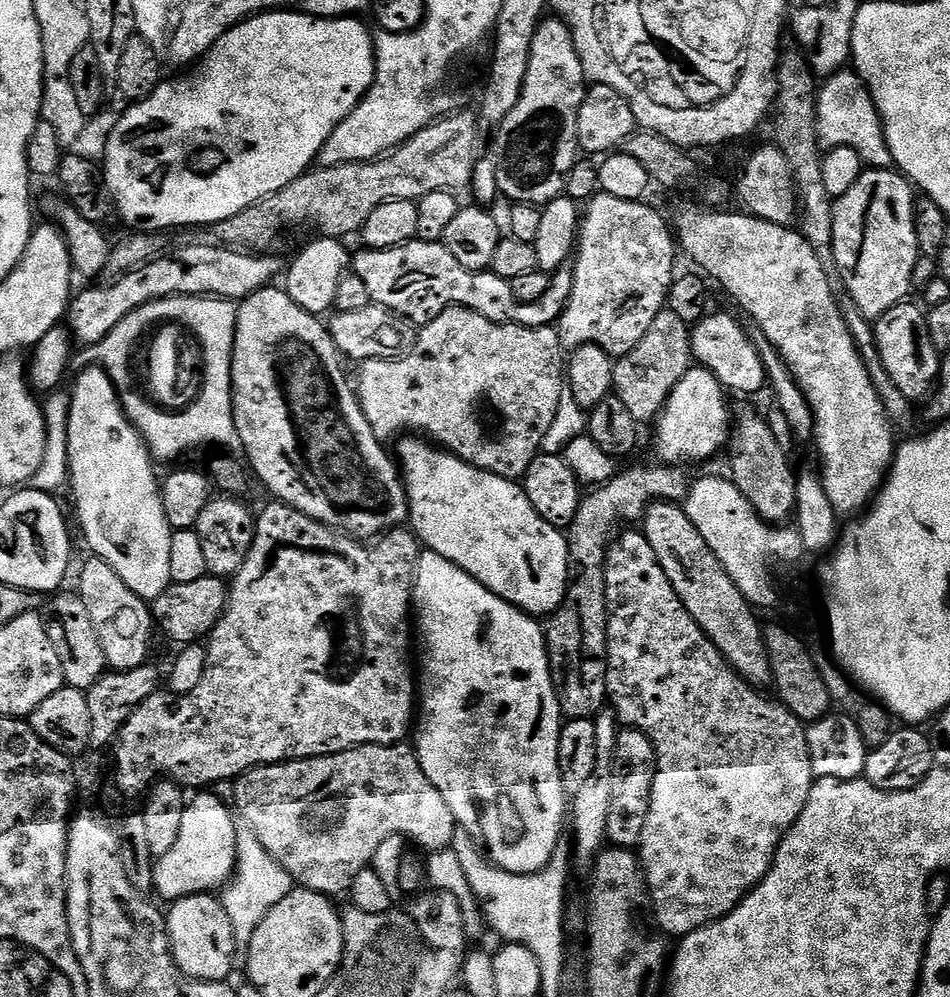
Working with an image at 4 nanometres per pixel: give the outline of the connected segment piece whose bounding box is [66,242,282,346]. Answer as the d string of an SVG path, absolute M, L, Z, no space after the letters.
M215 242L207 243L188 244L185 248L176 248L172 253L169 251L167 254L162 254L154 262L136 268L133 272L128 272L115 282L109 283L112 284L109 288L88 288L85 292L77 291L69 303L66 313L66 327L72 333L73 341L77 345L84 344L83 346L102 342L102 338L106 338L106 334L110 334L110 330L114 330L114 326L118 326L118 322L122 322L122 318L126 318L126 314L155 300L165 300L167 296L210 296L239 302L245 296L257 292L259 288L269 287L275 281L272 279L279 272L281 275L282 264L280 268L280 260L278 257L272 256L273 254L249 254L243 250L225 248Z

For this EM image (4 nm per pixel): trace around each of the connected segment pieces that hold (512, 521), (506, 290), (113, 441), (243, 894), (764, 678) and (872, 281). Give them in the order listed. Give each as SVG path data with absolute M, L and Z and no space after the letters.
M404 439L399 441L398 468L402 473L404 491L408 494L410 528L422 541L423 547L442 554L442 558L457 564L495 596L521 608L529 616L551 617L564 601L570 579L567 535L540 517L538 510L530 506L530 498L526 498L523 487L517 481L470 466L452 453L433 446L427 439Z
M417 239L390 250L360 250L354 256L354 271L358 278L362 278L362 282L366 282L366 290L370 290L372 303L396 312L416 326L429 324L447 308L459 306L474 310L495 324L546 328L559 321L572 289L572 270L565 266L551 273L546 294L542 294L538 302L519 304L514 298L509 281L490 270L466 270L458 262L458 258L454 258L454 254L444 248L443 243L431 244Z
M88 366L72 388L69 412L70 491L84 540L99 559L118 570L118 578L146 602L157 600L169 584L170 542L174 529L162 510L154 461L139 430L128 420L116 387L104 369Z
M247 826L241 827L236 833L236 871L232 873L232 879L222 892L224 909L226 914L230 914L230 922L234 926L237 957L247 957L254 930L258 930L269 910L282 902L282 898L286 898L286 894L290 894L293 887L292 875L269 854L266 846L258 842L258 838Z
M657 502L650 505L642 517L642 531L646 542L650 542L650 550L654 550L658 558L658 566L666 570L670 586L674 594L678 594L690 618L698 622L706 638L714 642L714 646L728 660L728 665L750 687L757 690L767 689L772 684L772 667L762 624L756 621L757 613L690 522L683 507L676 502Z
M892 168L861 171L858 182L846 190L833 203L834 238L832 239L832 264L840 271L840 280L848 291L851 307L857 308L870 322L875 322L890 306L898 306L909 299L908 291L914 288L912 275L920 257L918 234L914 230L917 197L907 176Z

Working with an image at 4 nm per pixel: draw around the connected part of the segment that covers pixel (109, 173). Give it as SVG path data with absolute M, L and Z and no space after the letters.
M269 10L259 13L255 16L249 16L248 19L240 21L239 24L229 28L227 32L224 32L216 40L216 45L203 56L203 58L191 69L192 72L189 76L180 76L177 80L165 79L162 83L156 87L145 100L137 100L120 116L120 121L112 128L112 133L108 136L108 141L104 144L104 168L102 164L102 184L107 188L108 192L112 196L112 203L114 205L115 215L120 215L120 220L126 227L132 228L128 230L135 230L140 234L160 234L165 230L163 228L188 228L191 224L205 224L205 226L211 226L222 222L223 220L229 220L234 218L234 214L238 214L242 210L246 210L252 204L257 204L260 200L265 200L267 196L272 196L278 190L282 190L286 186L290 186L290 182L294 182L298 177L304 175L317 163L320 151L325 142L330 138L330 134L335 130L340 123L348 117L350 113L360 104L361 98L368 95L370 86L374 82L374 74L376 73L376 50L374 47L373 33L368 33L366 25L360 21L360 18L356 16L337 16L335 18L321 18L318 16L309 16L303 11L297 10Z

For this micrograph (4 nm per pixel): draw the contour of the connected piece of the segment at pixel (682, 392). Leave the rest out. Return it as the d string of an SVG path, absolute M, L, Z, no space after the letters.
M686 378L674 386L654 424L659 459L669 466L689 466L708 460L730 440L730 408L724 405L725 389L711 378L692 379Z

